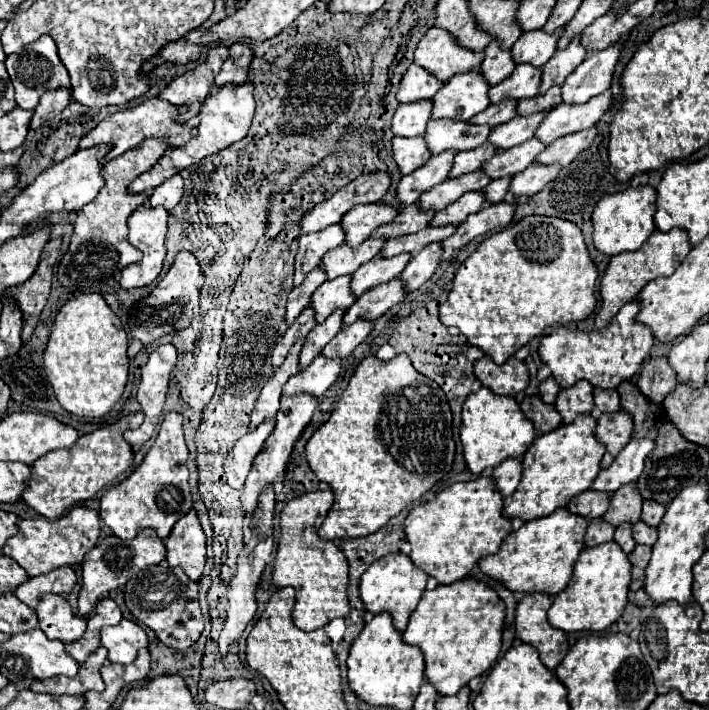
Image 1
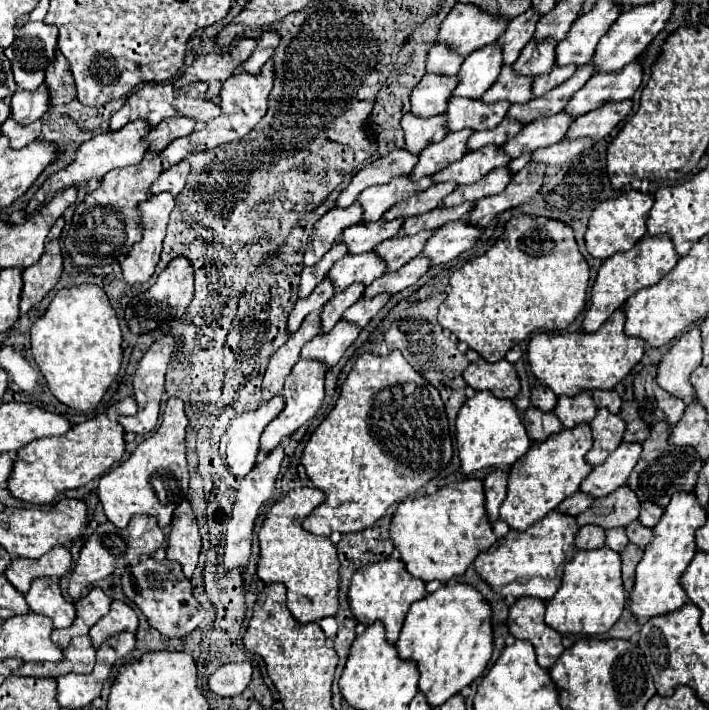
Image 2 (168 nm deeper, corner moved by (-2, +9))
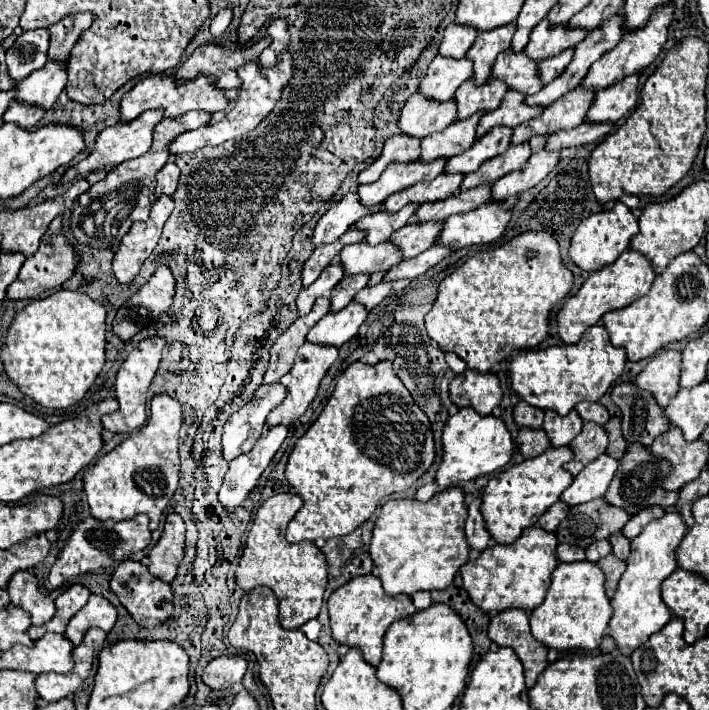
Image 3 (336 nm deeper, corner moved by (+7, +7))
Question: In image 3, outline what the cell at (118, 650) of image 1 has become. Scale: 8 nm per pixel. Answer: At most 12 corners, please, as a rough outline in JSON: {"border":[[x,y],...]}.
{"border":[[90,594],[88,604],[64,636],[78,646],[88,628],[110,632],[116,608],[104,596]]}

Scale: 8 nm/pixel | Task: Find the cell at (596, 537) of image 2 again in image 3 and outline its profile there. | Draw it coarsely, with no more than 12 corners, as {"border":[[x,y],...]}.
{"border":[[558,544],[558,562],[580,562],[584,550]]}

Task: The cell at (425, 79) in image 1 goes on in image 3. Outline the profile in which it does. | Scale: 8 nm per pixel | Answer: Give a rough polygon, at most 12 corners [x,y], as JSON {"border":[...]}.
{"border":[[454,22],[444,30],[440,54],[464,58],[478,34]]}

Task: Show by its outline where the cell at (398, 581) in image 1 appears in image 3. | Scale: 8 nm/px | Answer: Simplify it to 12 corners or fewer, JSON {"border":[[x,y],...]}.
{"border":[[358,576],[328,598],[338,644],[380,664],[388,626],[416,612],[376,576]]}

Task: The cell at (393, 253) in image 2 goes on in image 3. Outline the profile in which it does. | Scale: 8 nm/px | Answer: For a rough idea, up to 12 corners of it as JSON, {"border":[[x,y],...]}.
{"border":[[444,222],[406,224],[390,242],[404,260],[436,242]]}

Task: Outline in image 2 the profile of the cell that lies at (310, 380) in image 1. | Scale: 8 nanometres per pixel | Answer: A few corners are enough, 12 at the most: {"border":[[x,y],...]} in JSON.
{"border":[[339,320],[301,350],[333,368],[361,330]]}

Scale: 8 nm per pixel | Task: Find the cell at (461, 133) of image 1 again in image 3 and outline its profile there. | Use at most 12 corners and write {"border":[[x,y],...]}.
{"border":[[466,80],[454,96],[458,118],[492,112],[508,86],[502,80],[472,84]]}

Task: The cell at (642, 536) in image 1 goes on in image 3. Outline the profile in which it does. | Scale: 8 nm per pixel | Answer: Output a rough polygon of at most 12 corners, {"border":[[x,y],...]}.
{"border":[[620,532],[610,536],[612,554],[626,560],[630,554],[630,540]]}

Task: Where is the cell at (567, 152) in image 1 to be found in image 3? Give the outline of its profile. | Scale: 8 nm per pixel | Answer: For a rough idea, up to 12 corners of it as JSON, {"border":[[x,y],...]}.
{"border":[[638,76],[596,94],[588,122],[618,122],[638,102]]}

